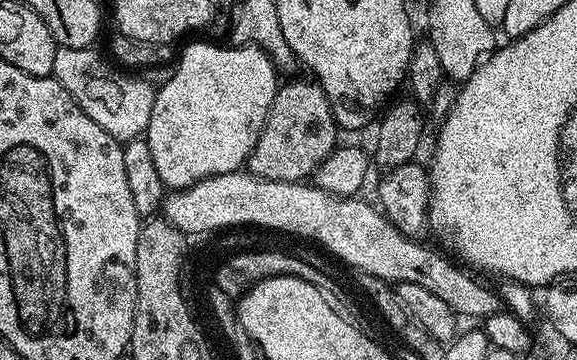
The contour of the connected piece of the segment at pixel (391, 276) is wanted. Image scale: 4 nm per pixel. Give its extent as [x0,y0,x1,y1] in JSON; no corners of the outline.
[164,171,504,319]

